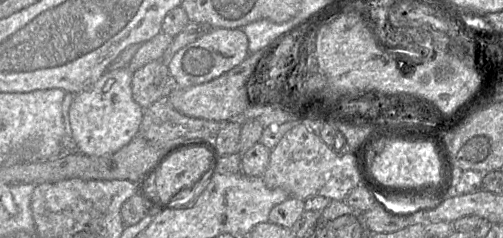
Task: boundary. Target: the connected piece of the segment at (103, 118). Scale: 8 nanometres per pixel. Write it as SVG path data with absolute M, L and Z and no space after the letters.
M127 67L107 70L92 87L74 95L69 108L70 135L80 152L93 156L111 154L138 134L144 109L132 97L132 76Z

